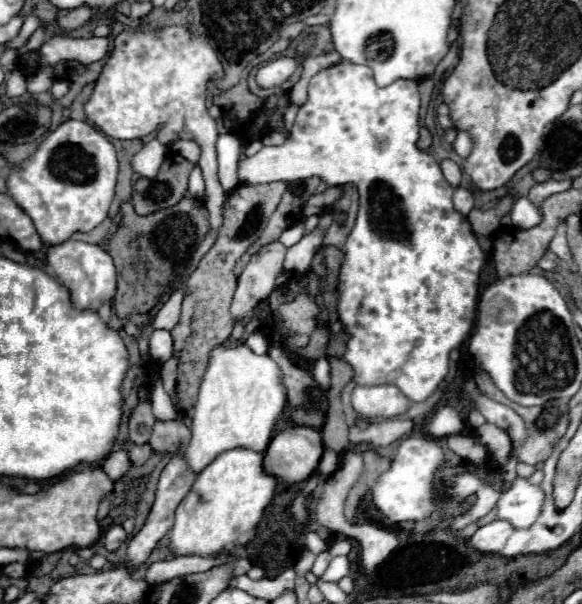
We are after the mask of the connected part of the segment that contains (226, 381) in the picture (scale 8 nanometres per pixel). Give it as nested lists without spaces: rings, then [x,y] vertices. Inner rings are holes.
[[[234,341],[216,345],[208,357],[208,367],[200,381],[198,401],[192,409],[192,439],[190,445],[182,447],[186,463],[196,473],[230,447],[264,451],[288,401],[282,371],[268,353],[256,355],[244,341]]]

